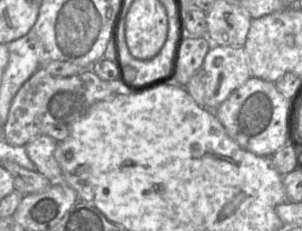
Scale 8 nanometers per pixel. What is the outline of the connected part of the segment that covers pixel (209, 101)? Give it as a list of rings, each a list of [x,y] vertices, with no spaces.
[[[218,46],[205,56],[205,104],[218,108],[236,89],[252,77],[243,47]]]

